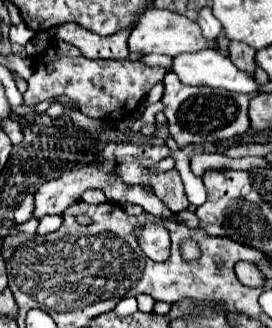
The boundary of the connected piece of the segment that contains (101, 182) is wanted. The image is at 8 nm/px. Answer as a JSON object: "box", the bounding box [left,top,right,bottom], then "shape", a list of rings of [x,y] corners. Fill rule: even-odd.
{"box":[32,160,176,218],"shape":[[[94,160],[92,164],[86,164],[86,166],[80,166],[80,168],[74,168],[70,172],[64,172],[62,176],[42,184],[36,194],[34,194],[34,212],[32,216],[34,218],[42,218],[46,214],[62,214],[72,202],[80,200],[80,194],[88,188],[96,188],[96,190],[102,190],[106,194],[106,200],[108,202],[114,202],[114,204],[124,204],[124,202],[130,202],[130,204],[138,204],[140,208],[144,208],[144,212],[150,212],[152,216],[158,216],[158,218],[176,218],[162,202],[160,198],[156,198],[150,190],[146,190],[144,186],[130,186],[126,182],[122,182],[122,178],[116,174],[116,166],[118,162],[114,160]]]}

